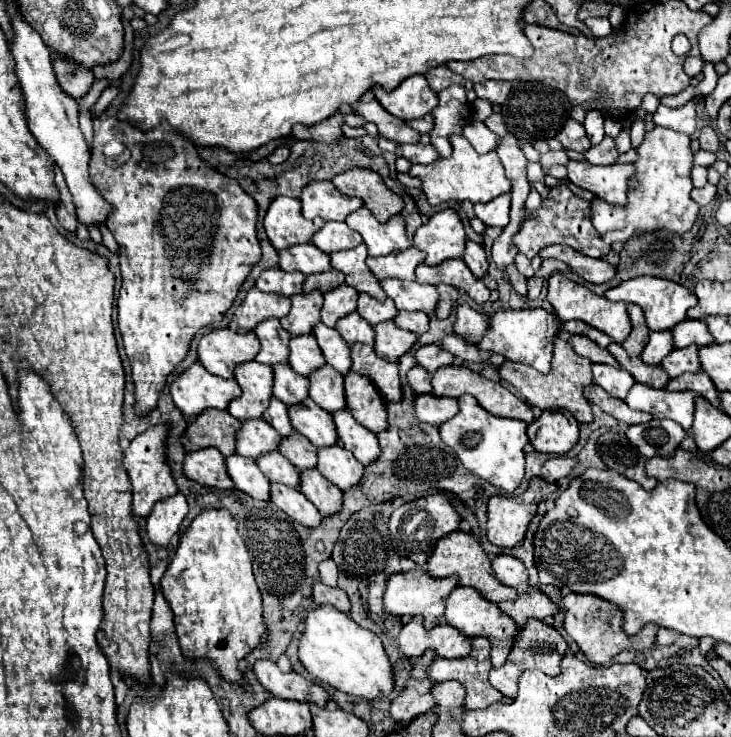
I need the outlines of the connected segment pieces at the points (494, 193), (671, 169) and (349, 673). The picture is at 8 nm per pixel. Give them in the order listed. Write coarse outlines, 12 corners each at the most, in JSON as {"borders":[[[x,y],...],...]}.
{"borders":[[[453,134],[453,154],[413,164],[431,206],[511,192],[497,152]],[[657,126],[637,148],[627,208],[593,200],[607,244],[687,232],[691,136]],[[329,604],[307,616],[299,660],[365,700],[395,686],[379,636]]]}

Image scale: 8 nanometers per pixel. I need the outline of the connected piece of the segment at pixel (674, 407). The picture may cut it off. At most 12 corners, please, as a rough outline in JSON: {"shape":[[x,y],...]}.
{"shape":[[635,384],[627,406],[655,418],[693,424],[695,392]]}

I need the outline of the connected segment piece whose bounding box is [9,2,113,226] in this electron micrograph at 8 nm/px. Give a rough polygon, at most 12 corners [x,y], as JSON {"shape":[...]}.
{"shape":[[15,12],[9,44],[29,130],[61,168],[85,226],[113,206],[89,180],[77,102],[51,52]]}

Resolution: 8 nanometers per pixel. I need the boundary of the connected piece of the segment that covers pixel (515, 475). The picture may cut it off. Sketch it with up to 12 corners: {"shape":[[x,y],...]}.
{"shape":[[471,394],[439,428],[463,466],[519,488],[527,424],[489,414]]}

